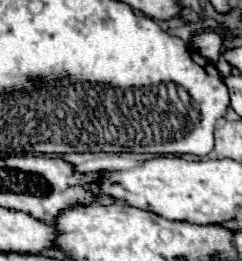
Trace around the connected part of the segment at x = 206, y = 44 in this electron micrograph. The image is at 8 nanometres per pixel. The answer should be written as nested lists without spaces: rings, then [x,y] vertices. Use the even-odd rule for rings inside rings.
[[[208,32],[208,34],[196,36],[196,38],[192,40],[192,44],[194,44],[194,48],[196,48],[206,60],[216,62],[216,60],[220,58],[220,52],[222,52],[222,38],[220,38],[218,34]]]

